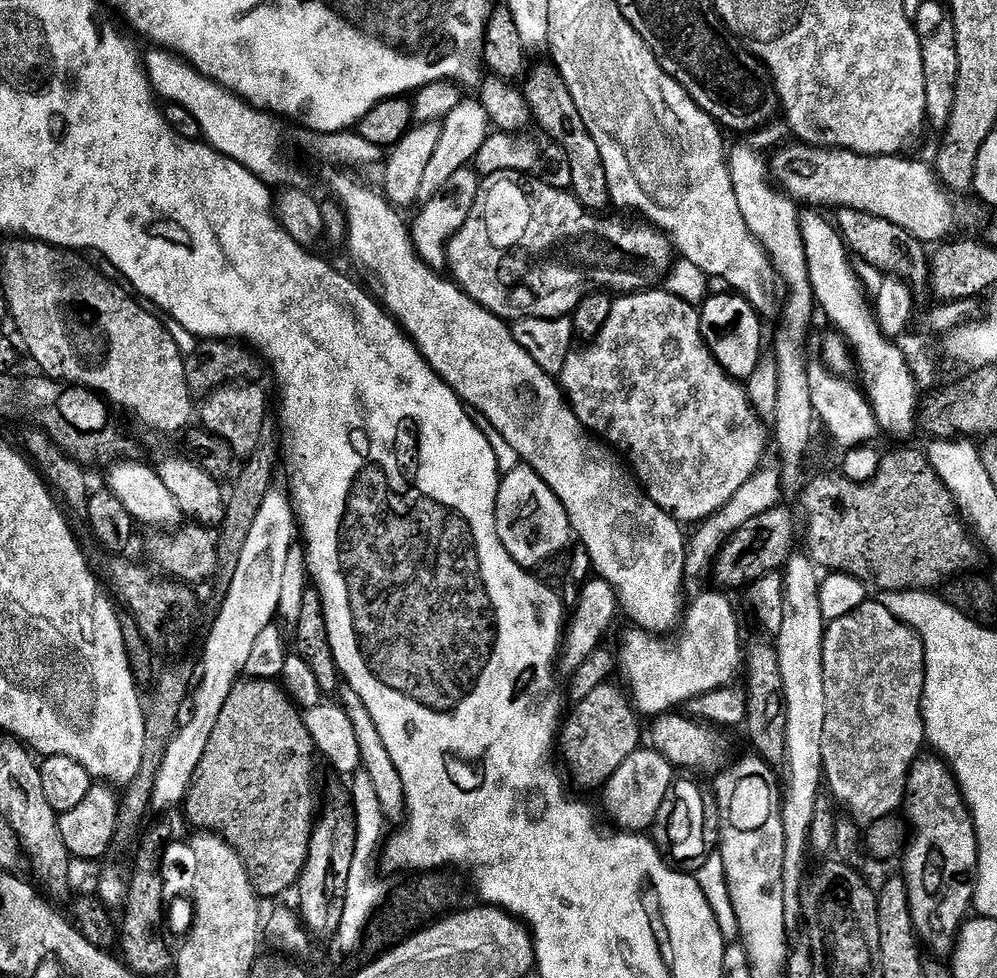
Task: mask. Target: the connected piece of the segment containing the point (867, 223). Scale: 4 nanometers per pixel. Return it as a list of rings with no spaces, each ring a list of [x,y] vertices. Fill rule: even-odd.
[[[841,208],[835,213],[834,224],[843,236],[849,253],[853,257],[861,256],[868,264],[873,264],[881,274],[891,274],[900,277],[911,285],[912,291],[917,297],[929,295],[930,292],[930,256],[922,247],[922,242],[914,238],[902,226],[894,226],[894,222],[886,222],[886,218],[871,216],[869,212],[854,210],[853,208]]]

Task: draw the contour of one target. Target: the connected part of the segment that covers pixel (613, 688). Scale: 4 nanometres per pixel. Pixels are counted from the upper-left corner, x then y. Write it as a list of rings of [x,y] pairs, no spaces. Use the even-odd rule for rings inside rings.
[[[616,682],[598,686],[598,690],[580,700],[575,707],[563,721],[562,731],[558,736],[558,748],[559,751],[564,751],[564,760],[568,763],[566,772],[571,783],[576,783],[580,788],[600,790],[616,773],[618,766],[622,766],[622,762],[626,762],[626,758],[630,758],[630,754],[641,747],[641,717],[627,691]]]

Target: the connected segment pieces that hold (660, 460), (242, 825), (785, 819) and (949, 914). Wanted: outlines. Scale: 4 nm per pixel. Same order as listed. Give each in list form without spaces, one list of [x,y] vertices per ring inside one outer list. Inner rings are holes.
[[[667,290],[638,291],[613,299],[610,318],[607,319],[606,326],[601,330],[598,339],[591,346],[584,346],[581,352],[580,349],[574,350],[568,356],[566,366],[560,371],[558,383],[568,403],[572,406],[572,412],[583,422],[584,427],[595,433],[603,443],[623,457],[633,477],[648,493],[649,498],[666,514],[680,521],[681,525],[699,525],[722,510],[734,498],[734,494],[752,475],[760,471],[765,463],[764,451],[767,450],[768,444],[770,448],[769,425],[760,419],[751,404],[747,387],[735,376],[724,371],[724,367],[716,361],[714,354],[708,349],[708,344],[704,341],[704,335],[700,329],[699,311]]]
[[[244,678],[233,684],[230,696],[226,698],[226,704],[222,706],[222,714],[218,714],[218,722],[214,725],[214,734],[210,734],[210,742],[206,745],[206,754],[202,754],[202,762],[198,762],[198,770],[194,770],[194,778],[188,787],[188,797],[182,805],[183,815],[187,823],[196,827],[200,832],[212,832],[215,836],[221,836],[233,850],[242,858],[242,862],[248,871],[248,877],[256,888],[257,897],[280,896],[297,887],[300,875],[306,866],[308,847],[312,837],[312,825],[318,816],[318,804],[316,808],[316,760],[318,751],[313,744],[311,734],[304,725],[304,717],[301,709],[293,703],[291,697],[281,688],[275,679],[258,680]]]
[[[794,554],[788,559],[786,567],[783,569],[782,575],[784,578],[784,617],[782,618],[782,630],[775,633],[774,647],[778,654],[778,666],[782,670],[782,686],[784,687],[784,693],[786,694],[786,710],[788,714],[787,718],[787,740],[786,746],[788,747],[788,759],[786,761],[786,768],[792,771],[792,777],[788,780],[788,785],[785,783],[782,788],[782,803],[784,809],[782,810],[782,826],[784,827],[784,841],[786,842],[786,854],[784,855],[784,901],[786,902],[786,910],[790,914],[796,914],[801,911],[802,908],[802,889],[806,884],[806,872],[804,876],[804,867],[808,864],[808,848],[810,852],[810,826],[812,825],[812,819],[816,813],[817,804],[821,803],[822,796],[820,796],[820,788],[822,792],[822,781],[824,780],[824,759],[822,758],[822,742],[824,741],[824,731],[826,730],[826,714],[828,713],[828,703],[826,702],[826,686],[824,685],[824,634],[826,631],[826,621],[822,614],[822,602],[820,601],[820,587],[824,584],[824,576],[822,575],[822,569],[819,564],[814,563],[811,555]]]
[[[940,758],[924,759],[917,759],[912,765],[904,791],[902,808],[905,813],[908,811],[910,839],[902,853],[902,879],[908,885],[912,921],[921,941],[928,942],[936,934],[953,933],[969,915],[970,905],[976,899],[975,875],[980,842],[976,838],[976,824],[968,802],[951,767]]]

